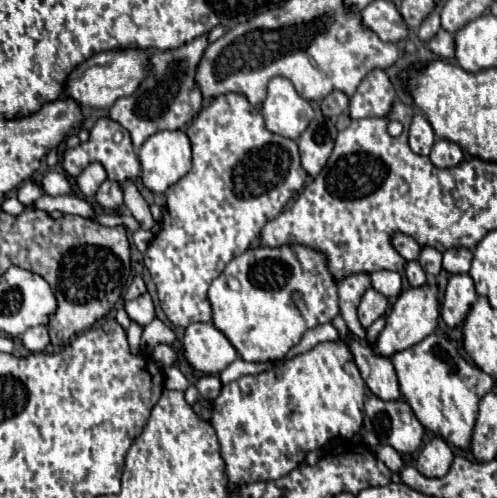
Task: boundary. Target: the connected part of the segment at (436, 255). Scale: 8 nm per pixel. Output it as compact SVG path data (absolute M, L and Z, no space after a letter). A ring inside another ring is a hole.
M422 248L418 262L430 276L438 276L442 270L442 254L436 248Z

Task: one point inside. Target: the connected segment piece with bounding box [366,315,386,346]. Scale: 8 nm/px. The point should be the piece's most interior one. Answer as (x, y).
(372, 333)

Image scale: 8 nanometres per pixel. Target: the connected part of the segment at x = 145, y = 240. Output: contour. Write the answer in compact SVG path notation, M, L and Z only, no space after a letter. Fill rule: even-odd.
M138 230L136 234L134 234L134 244L138 246L138 250L140 252L144 252L146 248L148 248L148 244L152 242L152 232L148 232L148 230Z

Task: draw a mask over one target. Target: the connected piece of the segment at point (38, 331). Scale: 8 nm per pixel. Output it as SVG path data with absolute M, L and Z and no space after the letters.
M46 326L28 328L28 330L22 334L22 344L24 344L24 348L30 350L30 352L42 352L42 350L50 344Z

